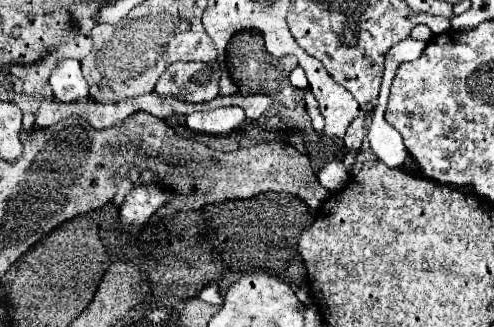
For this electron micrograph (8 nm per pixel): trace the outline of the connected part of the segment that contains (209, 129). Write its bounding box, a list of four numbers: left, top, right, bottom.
[187,106,245,136]

